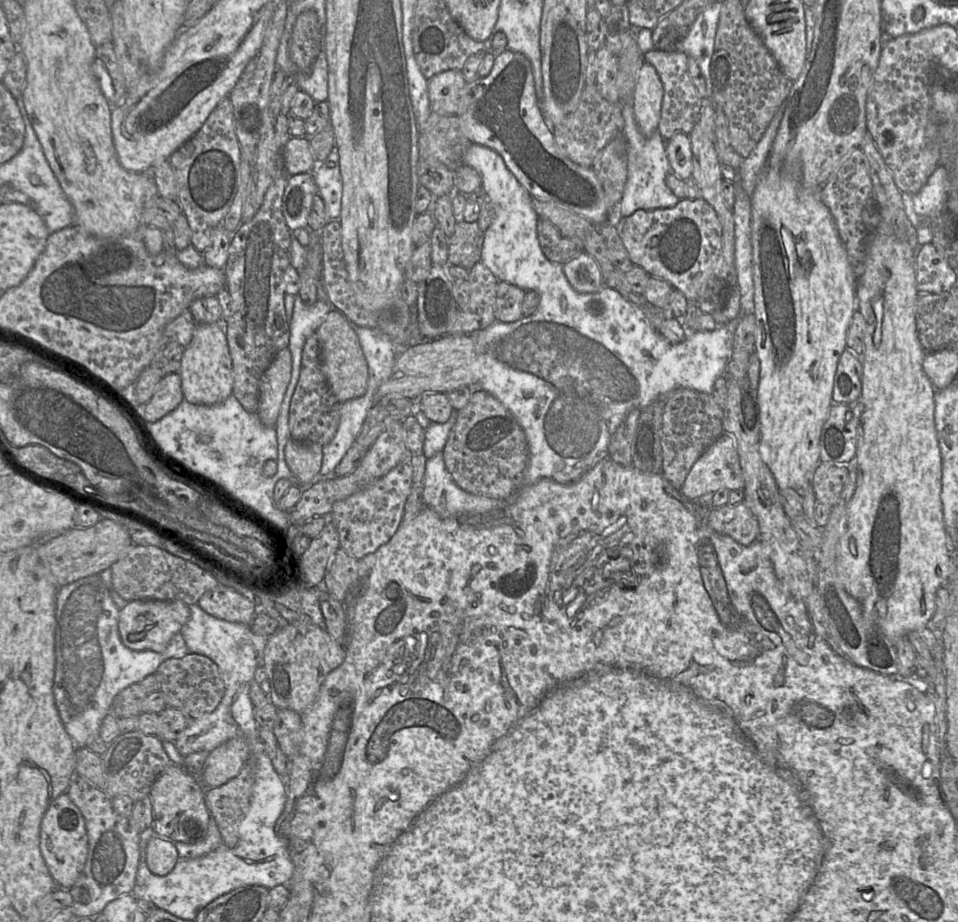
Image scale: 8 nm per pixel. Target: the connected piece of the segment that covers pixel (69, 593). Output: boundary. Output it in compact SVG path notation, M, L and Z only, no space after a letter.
M99 575L59 587L55 611L53 695L65 730L77 747L85 747L88 738L100 731L113 700L122 690L155 674L164 661L190 653L181 631L163 652L131 650L121 641L118 618L119 609Z

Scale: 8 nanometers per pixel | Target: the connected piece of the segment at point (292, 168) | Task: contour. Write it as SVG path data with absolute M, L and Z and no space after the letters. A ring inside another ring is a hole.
M291 137L281 150L286 173L289 176L300 173L312 173L318 164L314 159L309 138Z

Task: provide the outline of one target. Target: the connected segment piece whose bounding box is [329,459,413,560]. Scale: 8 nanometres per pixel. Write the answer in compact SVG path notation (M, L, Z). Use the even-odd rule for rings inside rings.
M405 459L371 484L334 503L329 520L338 530L340 548L361 560L386 544L400 526L406 500L412 490L413 469Z

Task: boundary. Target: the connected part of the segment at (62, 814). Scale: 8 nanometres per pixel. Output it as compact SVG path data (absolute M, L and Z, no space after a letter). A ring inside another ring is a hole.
M67 793L59 795L47 808L40 825L40 851L59 888L71 889L81 875L88 856L88 835L80 809Z

